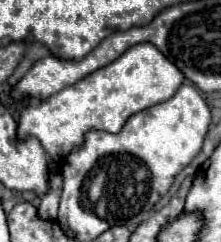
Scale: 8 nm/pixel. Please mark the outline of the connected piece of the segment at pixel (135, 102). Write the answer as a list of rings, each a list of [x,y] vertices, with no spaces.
[[[136,44],[108,66],[102,66],[76,84],[62,88],[62,92],[24,106],[18,118],[16,136],[18,140],[30,136],[40,138],[40,144],[52,160],[63,161],[66,154],[82,146],[86,132],[106,130],[116,134],[132,114],[172,98],[182,80],[182,72],[154,44]]]

